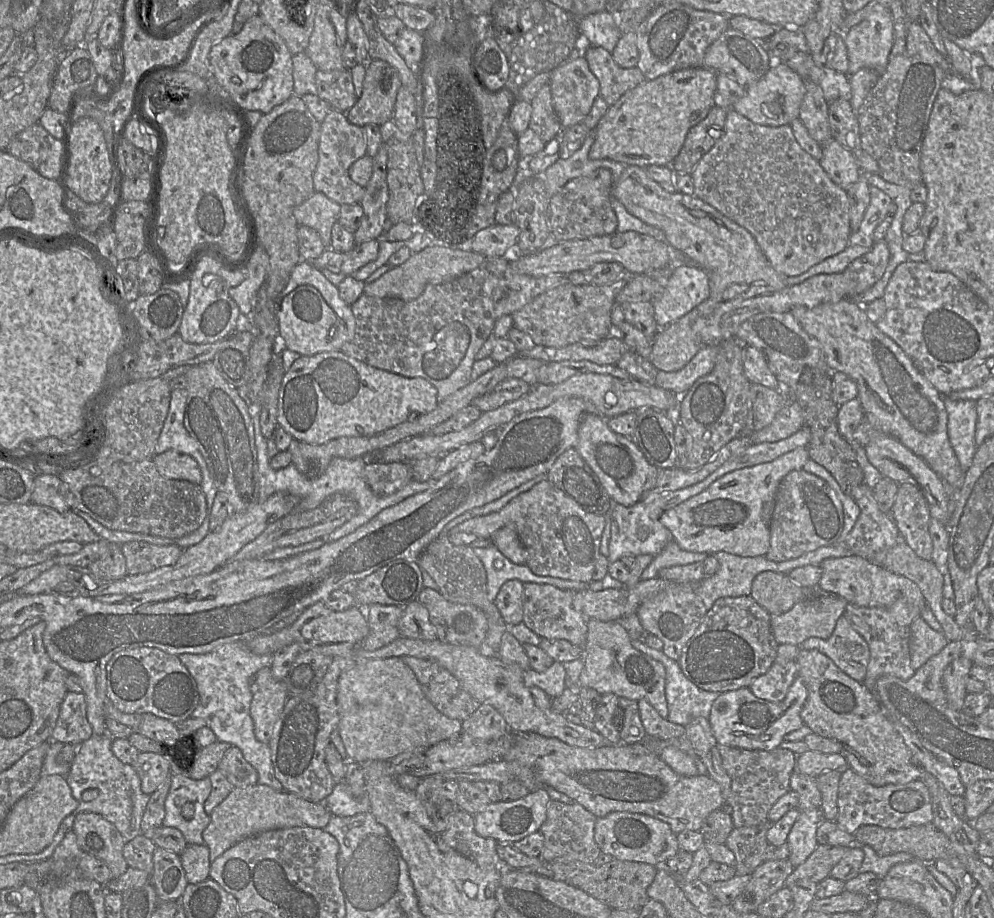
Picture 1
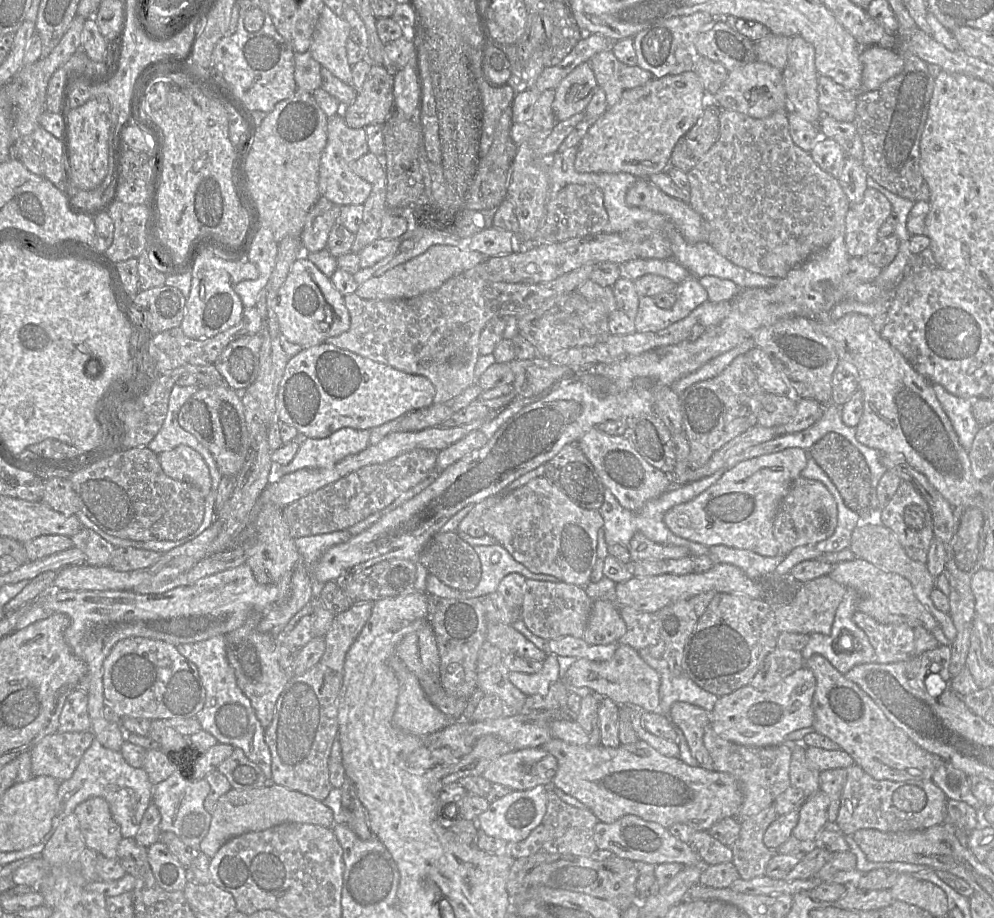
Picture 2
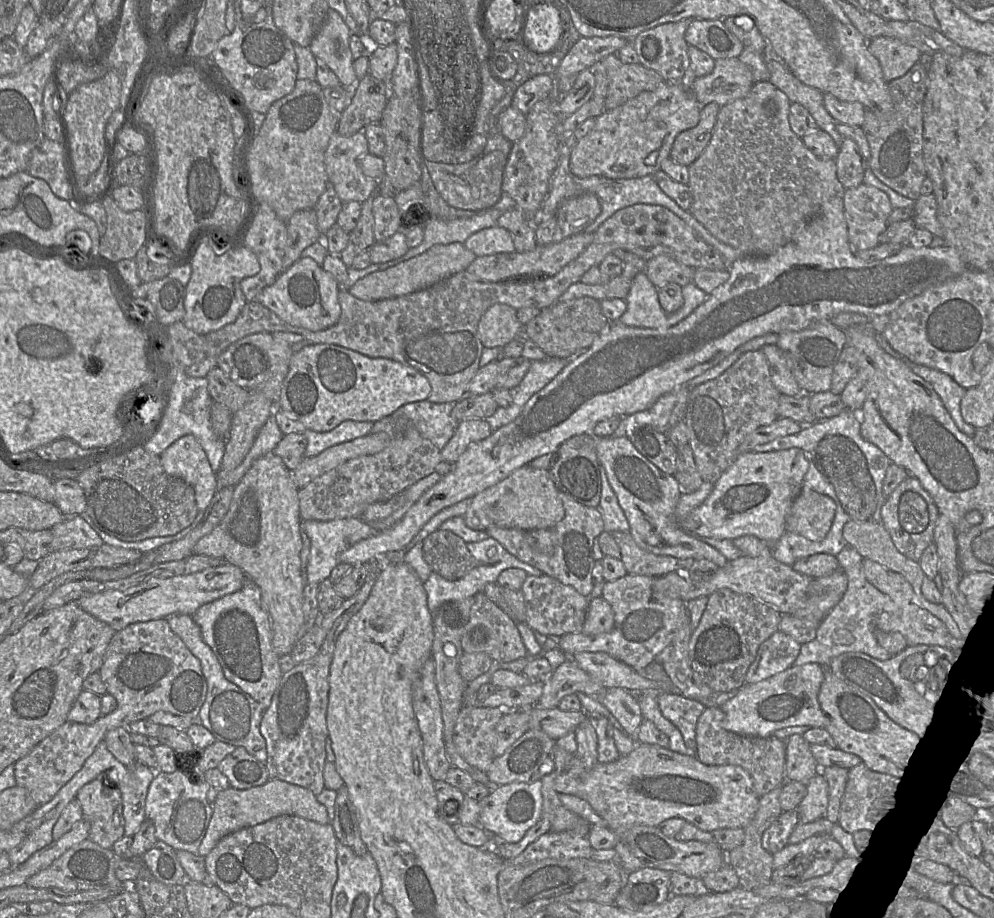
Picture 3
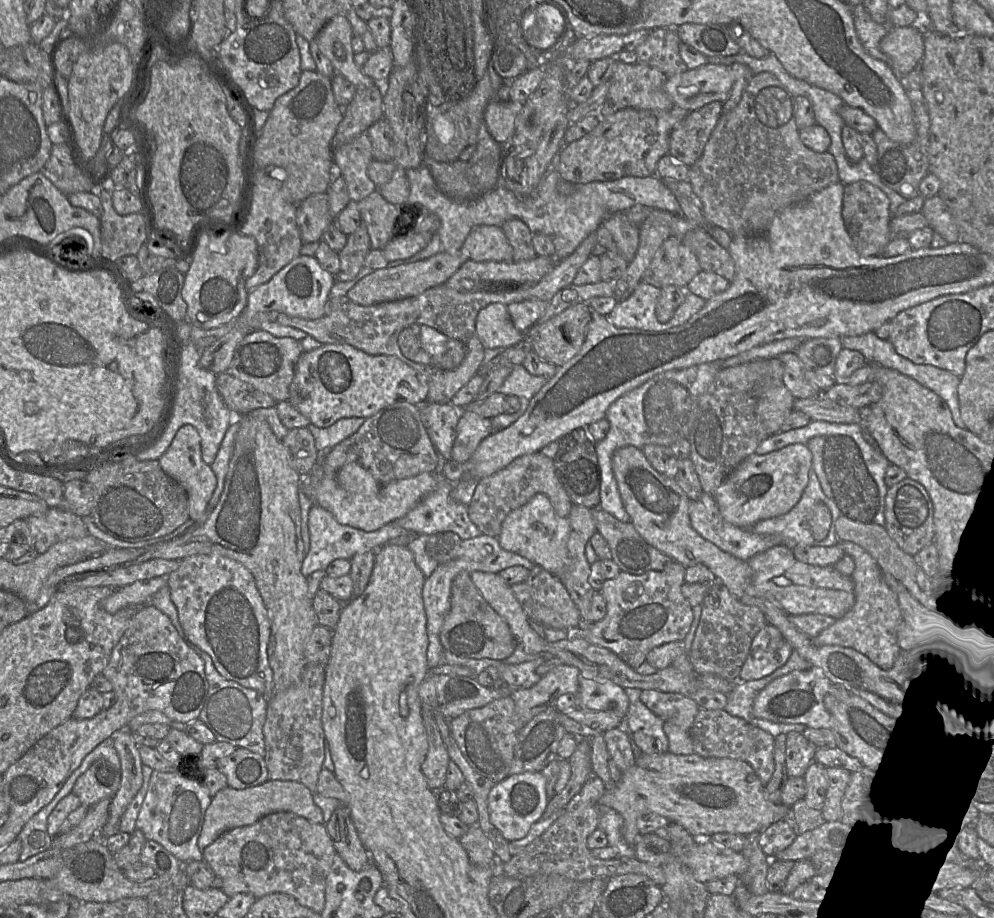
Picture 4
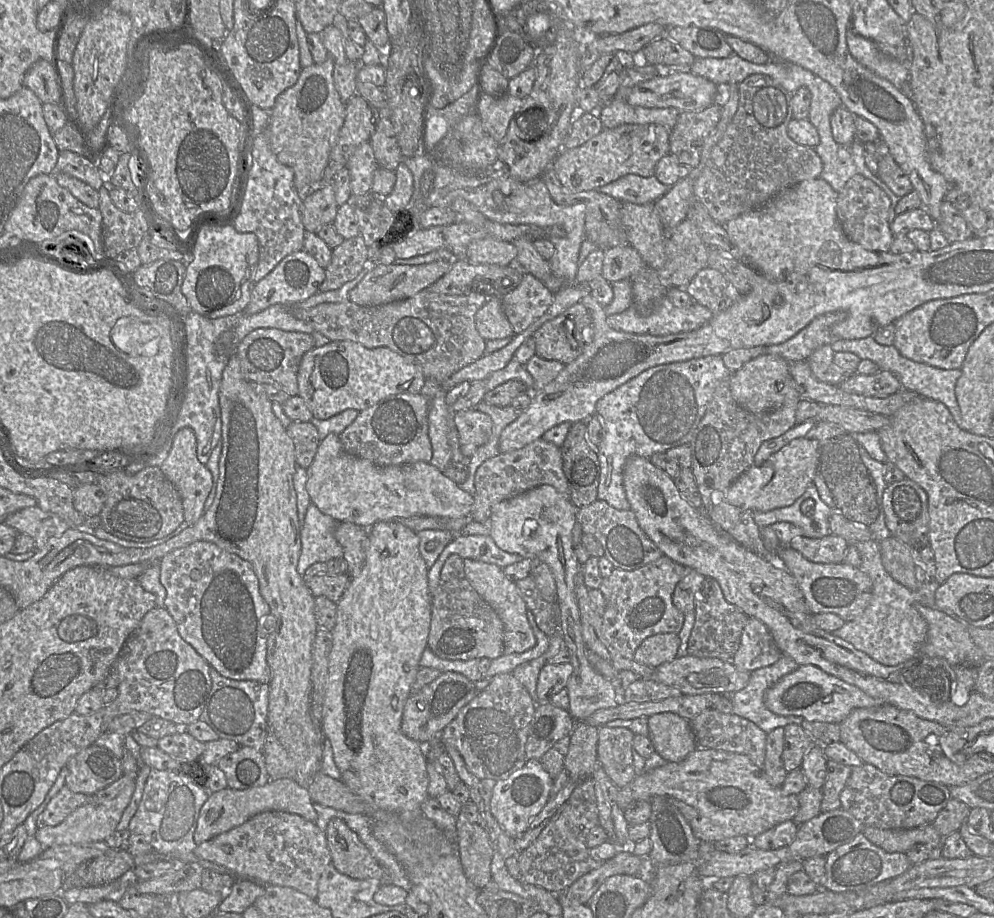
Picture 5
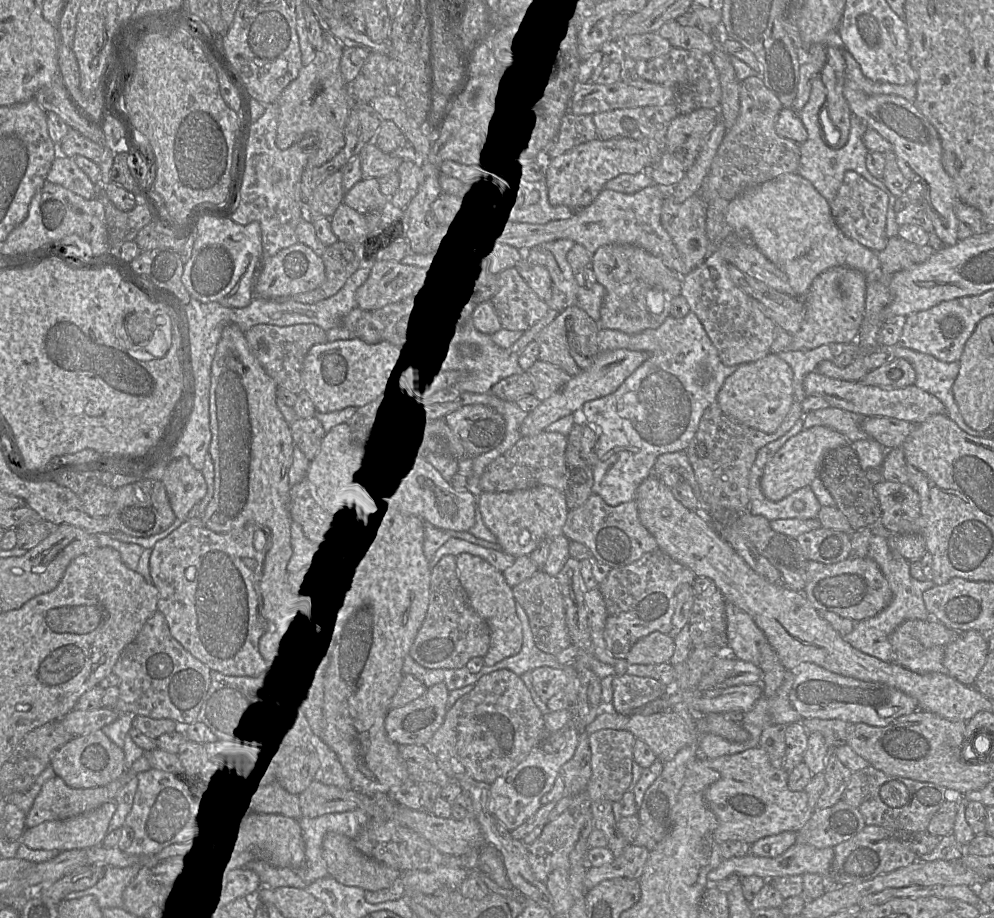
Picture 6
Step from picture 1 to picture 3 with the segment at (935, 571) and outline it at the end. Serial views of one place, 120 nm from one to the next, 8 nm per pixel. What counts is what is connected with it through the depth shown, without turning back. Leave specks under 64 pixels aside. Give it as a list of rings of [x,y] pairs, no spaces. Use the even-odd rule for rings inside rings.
[[[851,519],[843,527],[843,538],[847,545],[854,548],[863,558],[868,558],[879,563],[883,567],[902,575],[912,586],[914,593],[920,601],[920,605],[945,624],[951,633],[951,641],[956,638],[956,626],[946,608],[941,603],[937,604],[928,601],[922,594],[921,586],[923,579],[926,576],[921,569],[919,562],[907,558],[897,550],[890,534],[882,523],[877,523],[873,520],[855,521]]]

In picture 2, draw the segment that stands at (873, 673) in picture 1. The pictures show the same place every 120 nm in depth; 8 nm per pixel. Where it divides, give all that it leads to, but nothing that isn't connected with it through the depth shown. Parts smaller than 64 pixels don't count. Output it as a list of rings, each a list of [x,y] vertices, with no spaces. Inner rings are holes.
[[[861,611],[854,613],[853,621],[867,635],[877,655],[876,663],[906,661],[915,655],[913,628],[907,624],[882,624]]]

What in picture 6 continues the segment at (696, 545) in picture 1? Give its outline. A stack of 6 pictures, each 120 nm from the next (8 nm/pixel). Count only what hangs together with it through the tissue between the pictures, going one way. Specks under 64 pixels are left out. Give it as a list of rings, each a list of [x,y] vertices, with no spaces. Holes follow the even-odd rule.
[[[825,426],[803,429],[791,437],[766,464],[760,482],[764,496],[773,502],[778,502],[798,489],[811,486],[813,480],[819,475],[825,454],[847,443],[849,441],[843,434]]]

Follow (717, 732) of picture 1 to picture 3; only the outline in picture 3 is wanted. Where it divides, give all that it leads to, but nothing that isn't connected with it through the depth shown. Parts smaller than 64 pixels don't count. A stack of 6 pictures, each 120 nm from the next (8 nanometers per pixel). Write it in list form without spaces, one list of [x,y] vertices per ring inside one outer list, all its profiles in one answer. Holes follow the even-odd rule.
[[[817,663],[792,666],[754,684],[744,684],[734,697],[720,708],[725,718],[723,727],[742,736],[769,737],[776,730],[792,726],[826,728],[818,694],[824,680],[825,668]]]

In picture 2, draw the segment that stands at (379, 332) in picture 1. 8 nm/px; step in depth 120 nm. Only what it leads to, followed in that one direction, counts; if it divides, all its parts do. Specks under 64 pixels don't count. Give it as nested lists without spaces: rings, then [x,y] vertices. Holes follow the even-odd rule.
[[[483,262],[450,278],[439,288],[410,299],[364,300],[355,293],[348,294],[344,296],[344,302],[350,315],[350,328],[339,336],[328,338],[325,343],[407,374],[426,377],[435,388],[433,404],[444,403],[476,383],[475,367],[480,356],[480,334],[491,319],[511,316],[519,319],[542,307],[549,300],[559,299],[565,294],[577,290],[583,282],[589,279],[595,265],[583,265],[548,282],[508,283],[493,280]]]

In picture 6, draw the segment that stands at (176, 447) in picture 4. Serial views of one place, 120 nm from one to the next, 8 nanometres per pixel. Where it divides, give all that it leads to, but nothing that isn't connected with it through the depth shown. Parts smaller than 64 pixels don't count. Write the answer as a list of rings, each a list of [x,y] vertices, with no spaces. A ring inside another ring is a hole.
[[[186,456],[173,459],[164,470],[162,482],[166,488],[171,508],[176,518],[185,521],[189,512],[207,493],[207,484],[202,472],[195,469]]]

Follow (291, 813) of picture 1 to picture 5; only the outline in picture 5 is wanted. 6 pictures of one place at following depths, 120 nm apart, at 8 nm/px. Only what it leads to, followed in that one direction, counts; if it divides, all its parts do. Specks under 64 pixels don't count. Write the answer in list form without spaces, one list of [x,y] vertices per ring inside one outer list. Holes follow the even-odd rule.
[[[292,779],[269,780],[267,784],[245,790],[225,789],[211,793],[201,807],[194,842],[198,846],[217,835],[240,826],[253,816],[267,811],[283,811],[297,814],[308,821],[316,822],[317,812],[310,798],[308,788],[300,786]]]

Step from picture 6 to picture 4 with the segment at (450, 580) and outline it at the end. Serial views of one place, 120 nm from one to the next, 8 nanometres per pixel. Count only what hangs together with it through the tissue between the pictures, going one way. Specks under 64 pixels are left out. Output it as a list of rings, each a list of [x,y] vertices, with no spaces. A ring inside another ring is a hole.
[[[466,571],[459,572],[452,582],[451,607],[440,631],[445,651],[458,657],[505,660],[516,648],[516,640],[507,622],[488,604]]]

